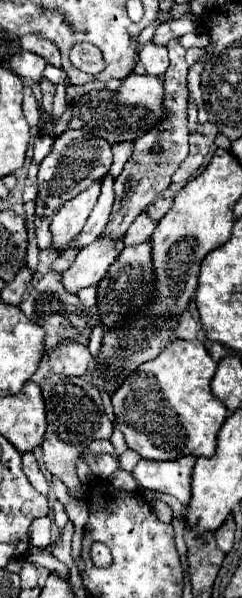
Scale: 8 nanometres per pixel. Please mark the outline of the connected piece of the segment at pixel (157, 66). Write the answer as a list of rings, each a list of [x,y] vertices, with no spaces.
[[[148,43],[140,51],[140,63],[144,65],[148,75],[164,77],[166,69],[168,69],[168,51],[166,51],[166,47],[158,47],[154,43]]]

